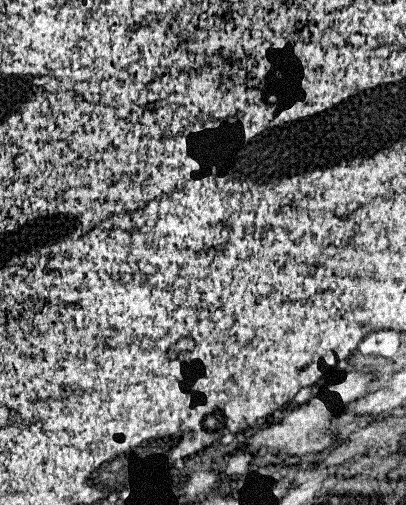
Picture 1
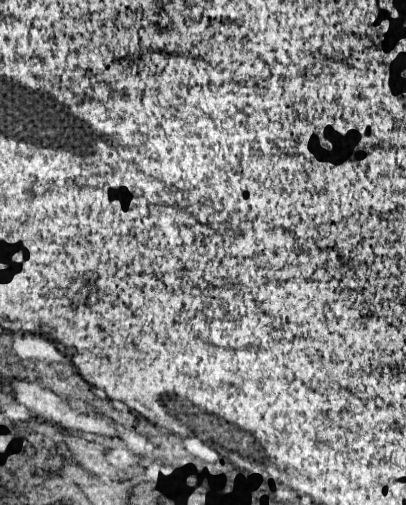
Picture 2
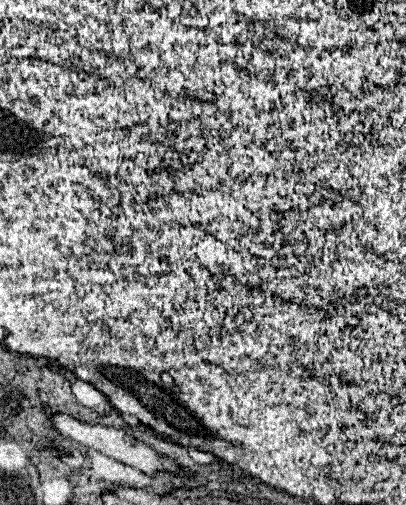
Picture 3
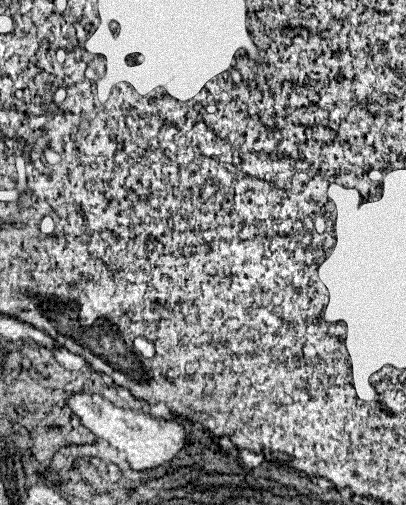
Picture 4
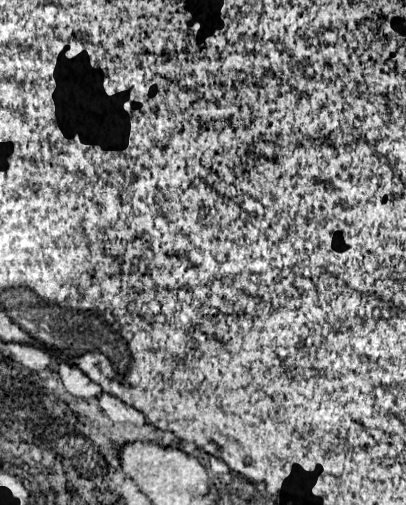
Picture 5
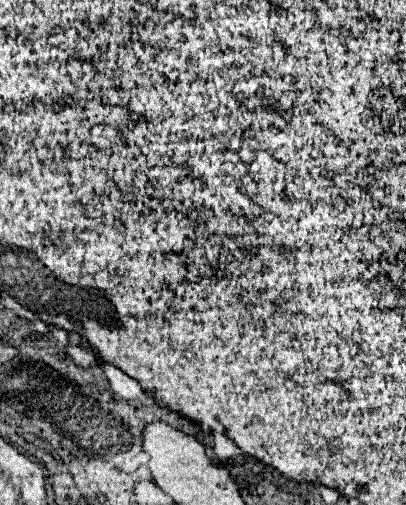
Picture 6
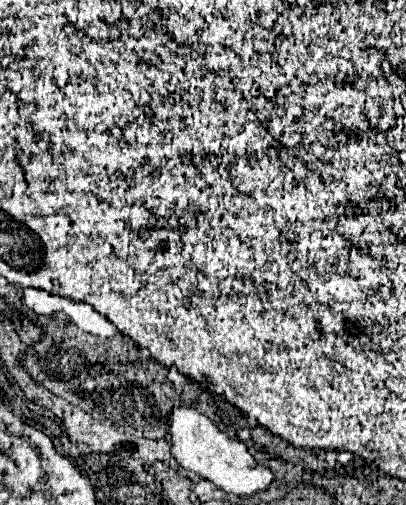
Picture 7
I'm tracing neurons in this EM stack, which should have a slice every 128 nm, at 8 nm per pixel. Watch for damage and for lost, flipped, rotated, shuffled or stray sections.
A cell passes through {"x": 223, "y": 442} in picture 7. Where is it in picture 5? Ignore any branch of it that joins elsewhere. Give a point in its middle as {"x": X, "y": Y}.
{"x": 177, "y": 484}

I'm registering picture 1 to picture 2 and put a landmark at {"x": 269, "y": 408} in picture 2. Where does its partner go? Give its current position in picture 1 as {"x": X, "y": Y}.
{"x": 136, "y": 408}

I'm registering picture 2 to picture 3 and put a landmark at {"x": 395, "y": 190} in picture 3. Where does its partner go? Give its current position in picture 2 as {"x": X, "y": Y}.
{"x": 395, "y": 184}

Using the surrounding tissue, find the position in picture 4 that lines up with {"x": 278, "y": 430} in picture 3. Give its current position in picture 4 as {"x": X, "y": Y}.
{"x": 251, "y": 398}

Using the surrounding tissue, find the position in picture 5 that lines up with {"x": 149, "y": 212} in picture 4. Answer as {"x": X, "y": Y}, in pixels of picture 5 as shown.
{"x": 166, "y": 247}

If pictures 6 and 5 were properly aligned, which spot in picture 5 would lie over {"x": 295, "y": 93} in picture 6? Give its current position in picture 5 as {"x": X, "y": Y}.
{"x": 285, "y": 109}

